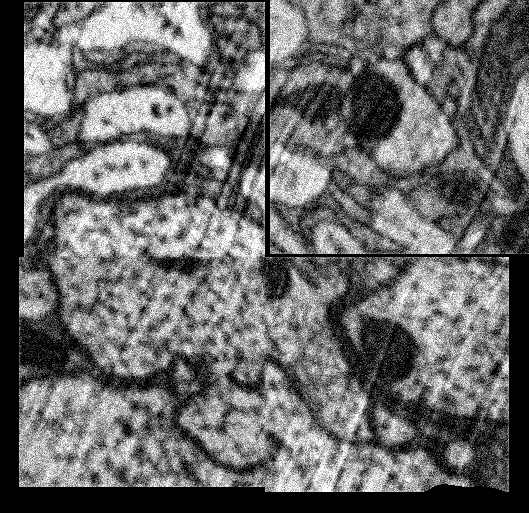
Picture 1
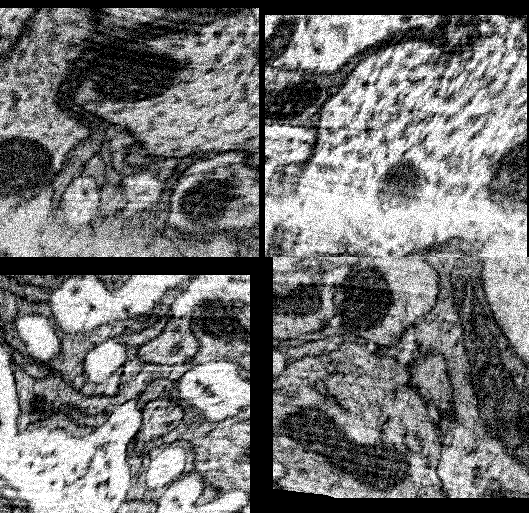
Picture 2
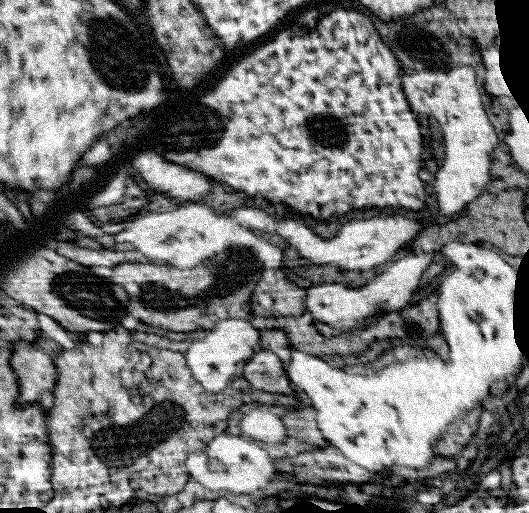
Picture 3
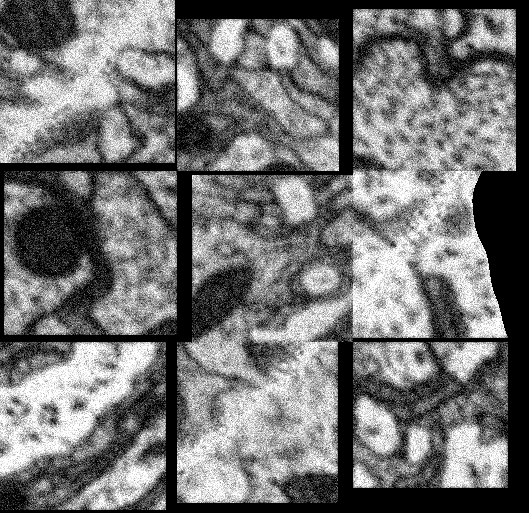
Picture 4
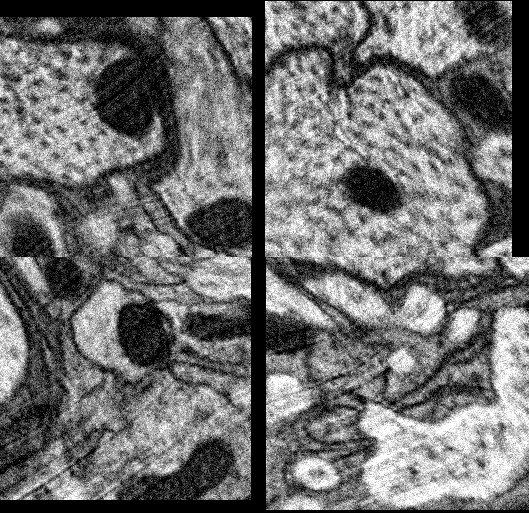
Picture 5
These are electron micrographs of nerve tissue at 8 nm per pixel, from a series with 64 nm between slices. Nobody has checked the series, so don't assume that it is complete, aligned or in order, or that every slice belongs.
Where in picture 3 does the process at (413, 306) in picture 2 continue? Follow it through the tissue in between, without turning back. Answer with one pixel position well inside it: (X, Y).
(42, 280)

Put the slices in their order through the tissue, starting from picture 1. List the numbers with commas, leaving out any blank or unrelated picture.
1, 3, 2, 5, 4

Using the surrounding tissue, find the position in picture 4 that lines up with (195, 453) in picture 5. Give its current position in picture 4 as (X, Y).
(205, 286)

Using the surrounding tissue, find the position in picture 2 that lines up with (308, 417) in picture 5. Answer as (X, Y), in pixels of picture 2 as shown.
(182, 407)

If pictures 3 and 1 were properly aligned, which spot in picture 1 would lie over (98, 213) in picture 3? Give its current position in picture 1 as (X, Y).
(330, 213)

